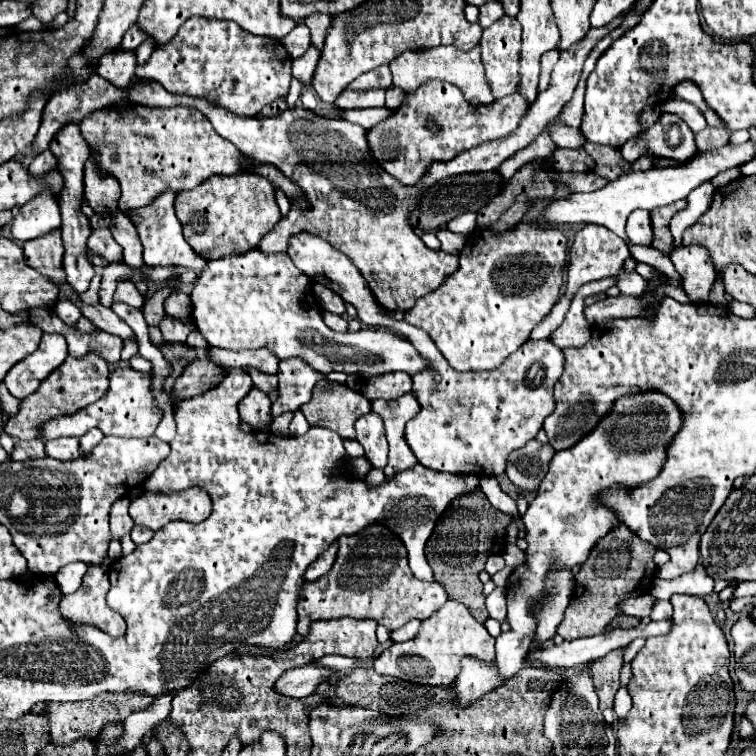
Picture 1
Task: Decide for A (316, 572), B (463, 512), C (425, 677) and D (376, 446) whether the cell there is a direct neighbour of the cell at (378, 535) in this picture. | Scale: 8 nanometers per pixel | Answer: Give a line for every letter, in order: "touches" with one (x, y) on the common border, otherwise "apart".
A: touches (329, 569)
B: touches (443, 586)
C: touches (436, 610)
D: apart

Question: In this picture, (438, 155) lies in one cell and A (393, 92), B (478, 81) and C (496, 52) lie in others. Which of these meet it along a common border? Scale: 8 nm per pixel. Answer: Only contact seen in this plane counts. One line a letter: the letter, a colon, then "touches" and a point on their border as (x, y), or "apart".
A: touches (402, 101)
B: touches (444, 81)
C: touches (505, 95)

